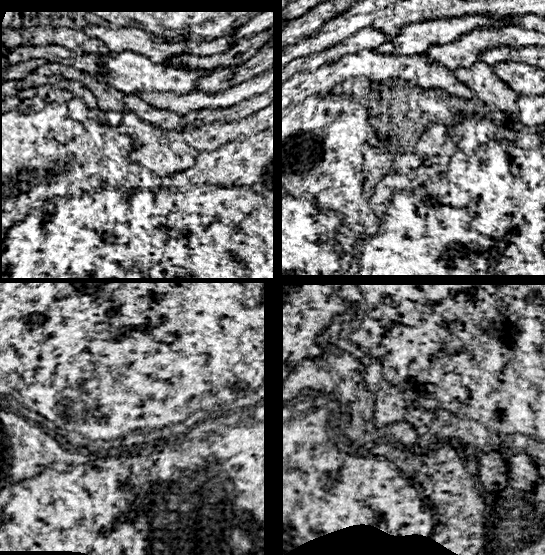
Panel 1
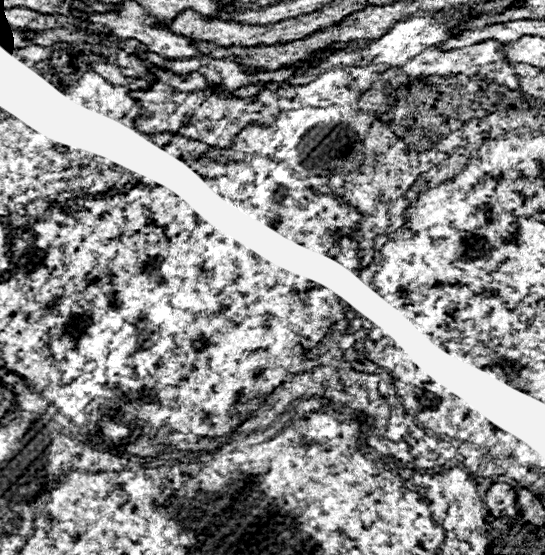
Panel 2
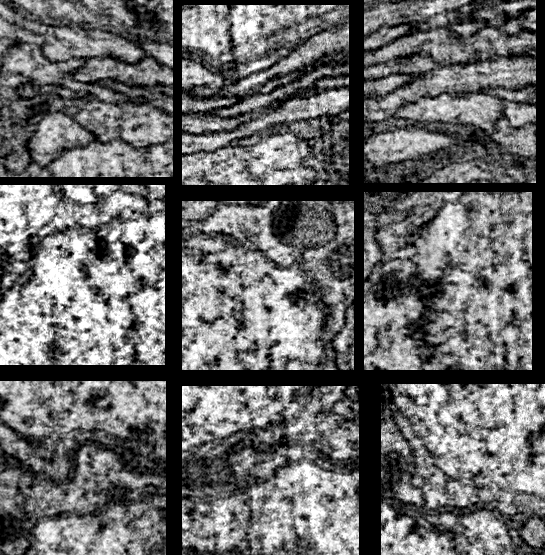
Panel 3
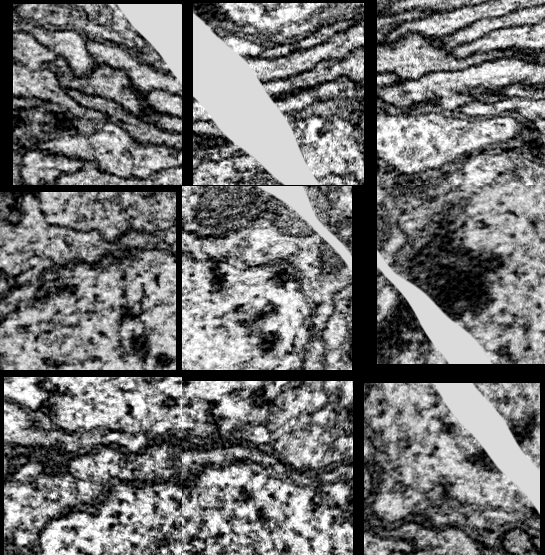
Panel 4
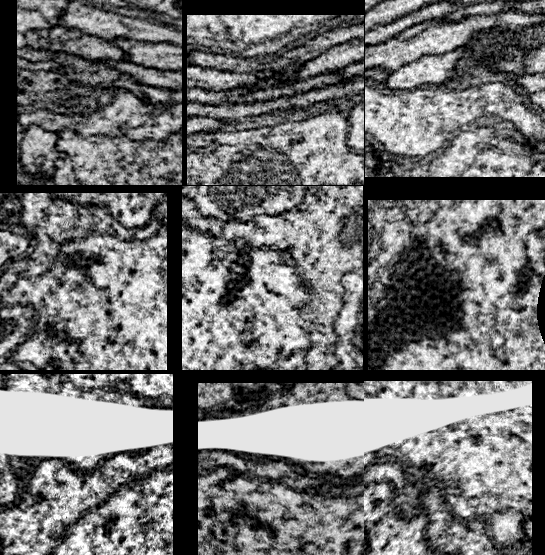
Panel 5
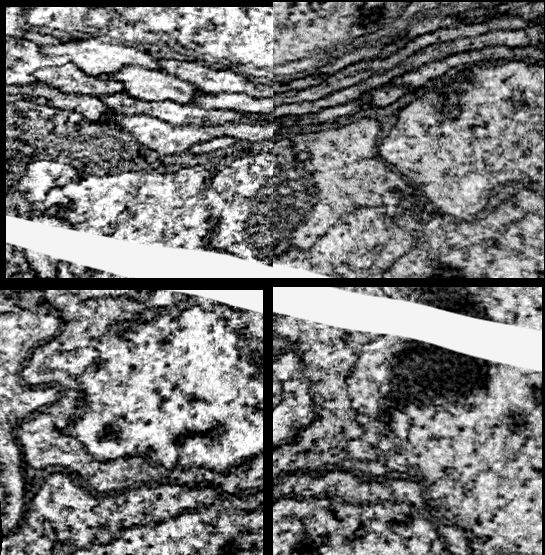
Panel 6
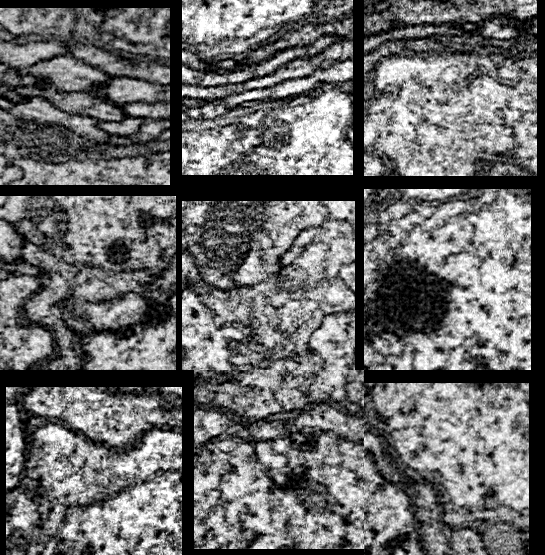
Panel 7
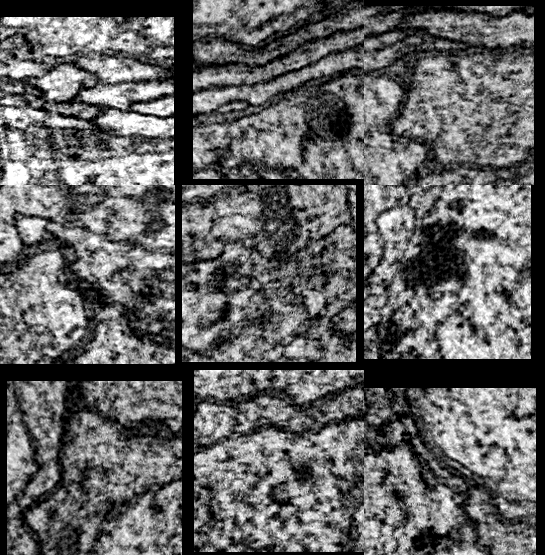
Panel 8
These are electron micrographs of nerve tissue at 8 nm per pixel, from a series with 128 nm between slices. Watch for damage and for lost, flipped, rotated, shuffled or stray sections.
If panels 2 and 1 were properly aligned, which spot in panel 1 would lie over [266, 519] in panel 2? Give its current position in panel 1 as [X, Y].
[225, 513]

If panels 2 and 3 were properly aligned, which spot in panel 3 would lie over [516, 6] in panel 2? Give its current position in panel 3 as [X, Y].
[477, 62]

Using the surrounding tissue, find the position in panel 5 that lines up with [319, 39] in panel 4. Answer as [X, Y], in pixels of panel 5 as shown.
[292, 53]

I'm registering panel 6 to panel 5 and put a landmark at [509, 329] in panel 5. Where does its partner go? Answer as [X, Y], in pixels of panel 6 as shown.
[533, 392]

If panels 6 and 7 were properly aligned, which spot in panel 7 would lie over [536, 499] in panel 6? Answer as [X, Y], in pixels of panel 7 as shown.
[504, 450]

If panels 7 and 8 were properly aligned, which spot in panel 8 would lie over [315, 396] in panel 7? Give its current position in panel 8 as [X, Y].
[347, 383]

